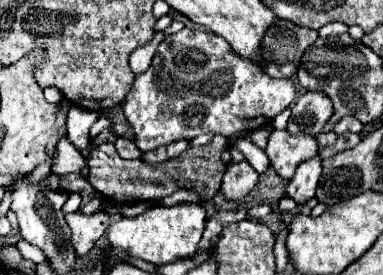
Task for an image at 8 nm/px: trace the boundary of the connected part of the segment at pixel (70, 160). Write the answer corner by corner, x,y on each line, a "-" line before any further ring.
68,137
60,139
56,145
54,153
54,163
52,163
52,173
56,175
68,175
68,173
78,173
84,167
84,157
82,153
70,143

